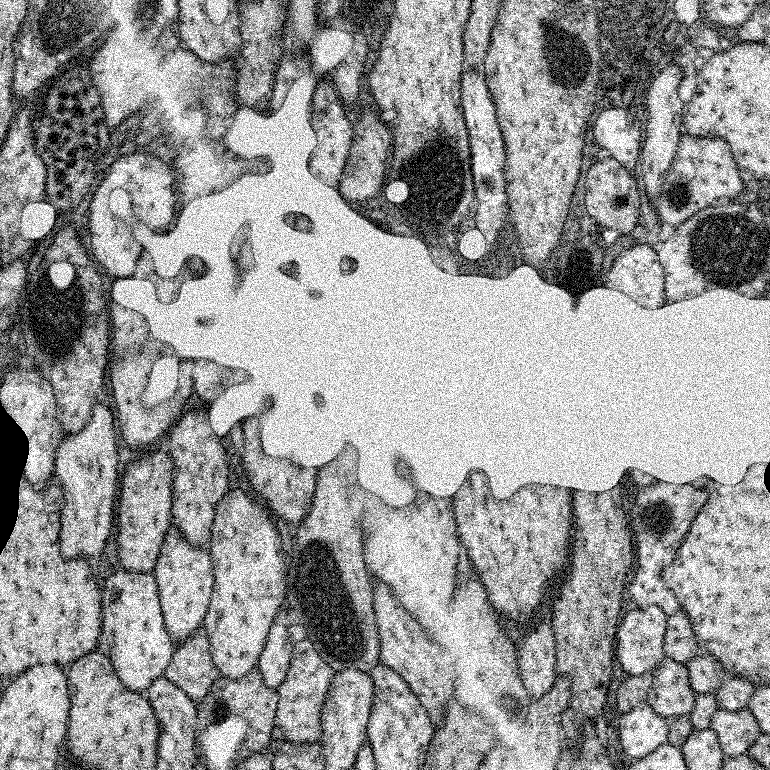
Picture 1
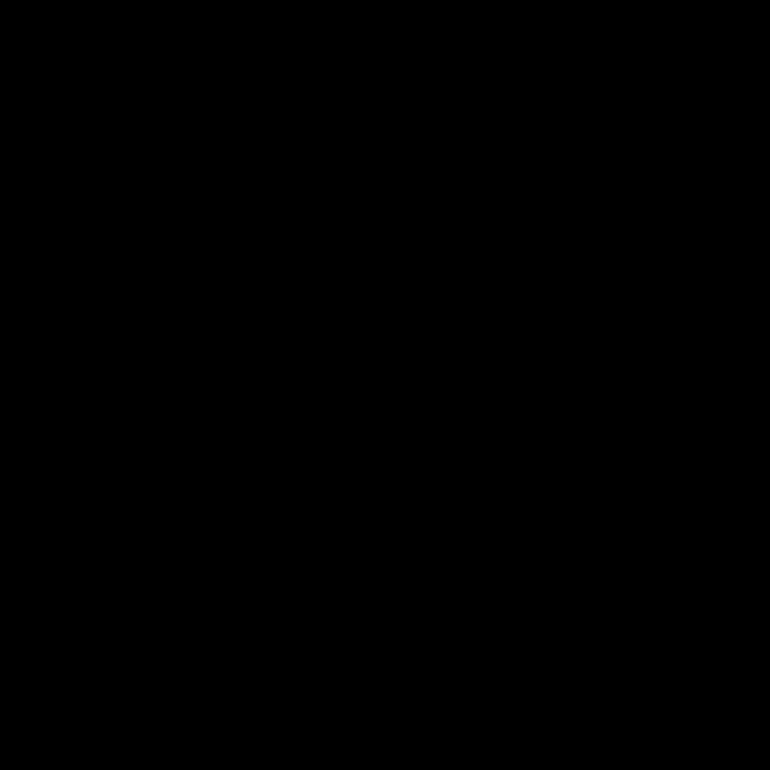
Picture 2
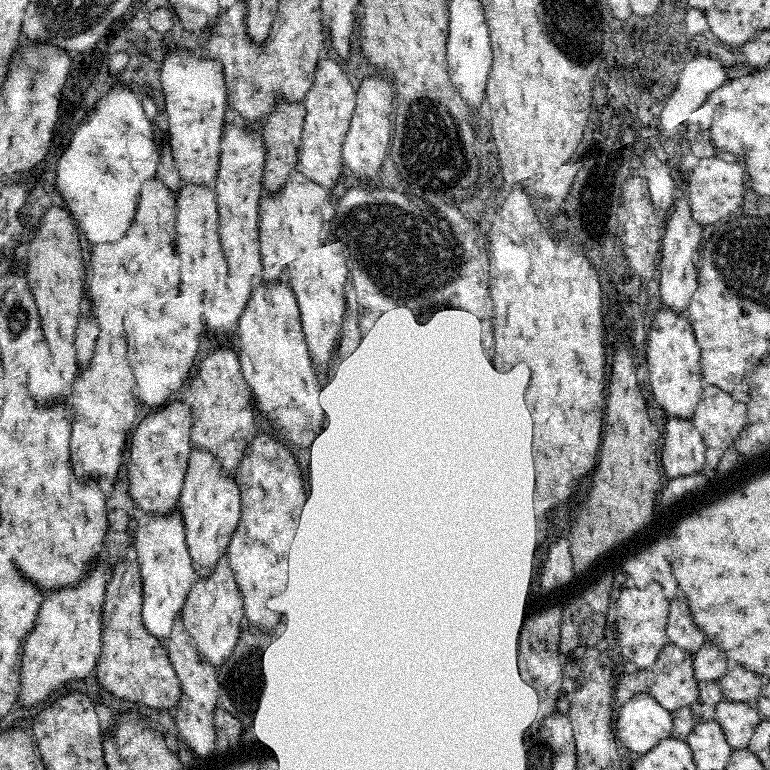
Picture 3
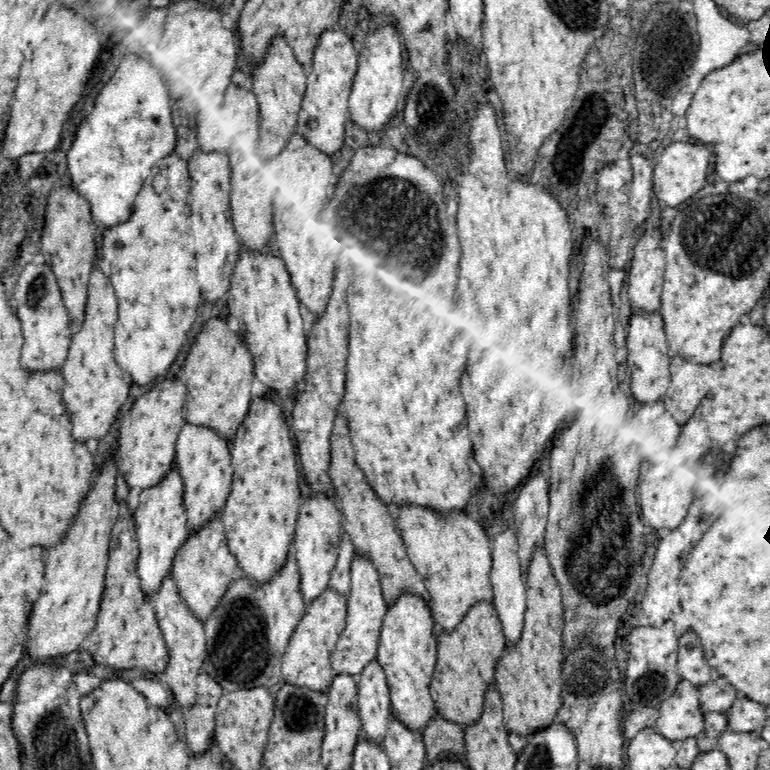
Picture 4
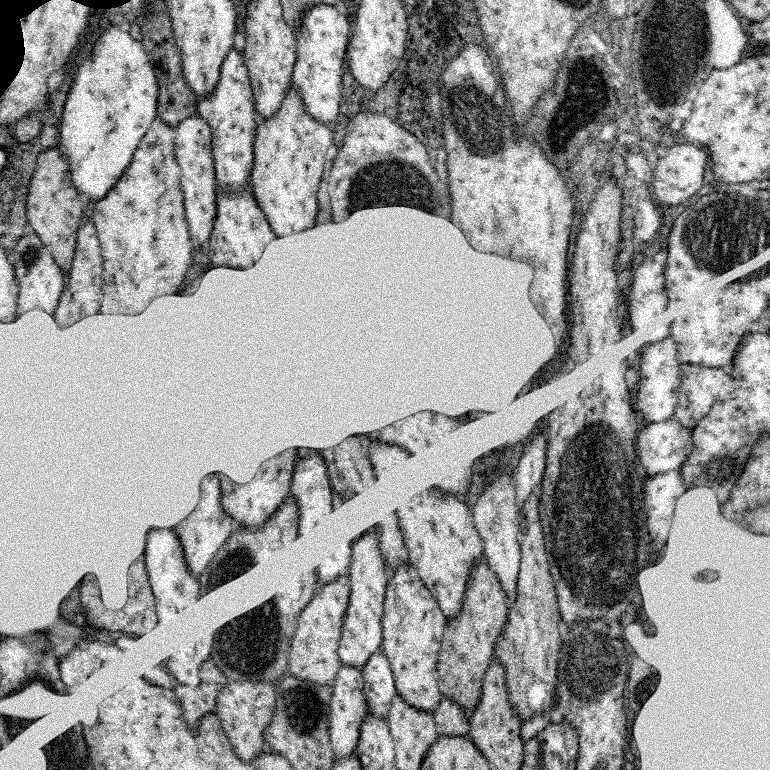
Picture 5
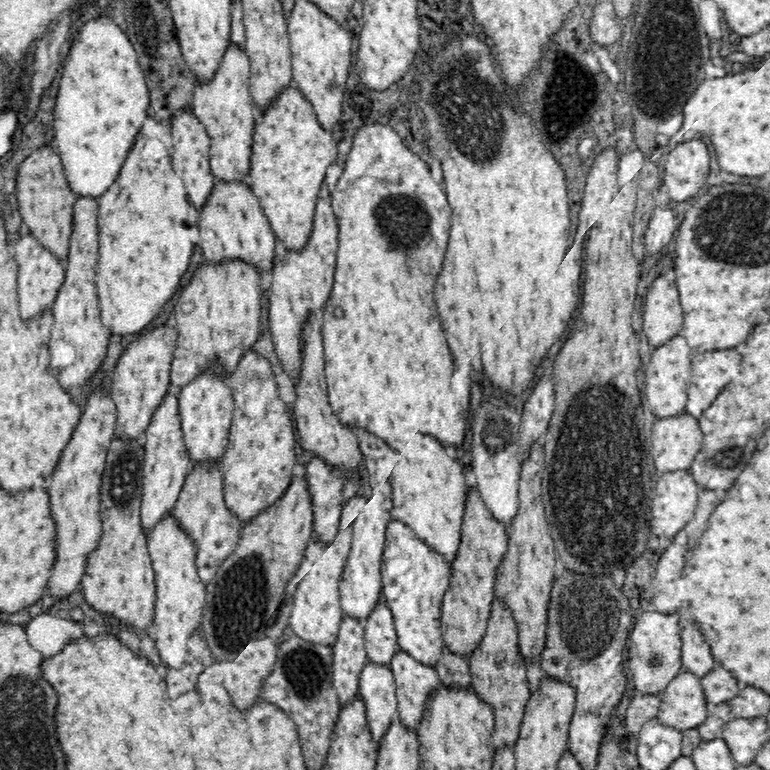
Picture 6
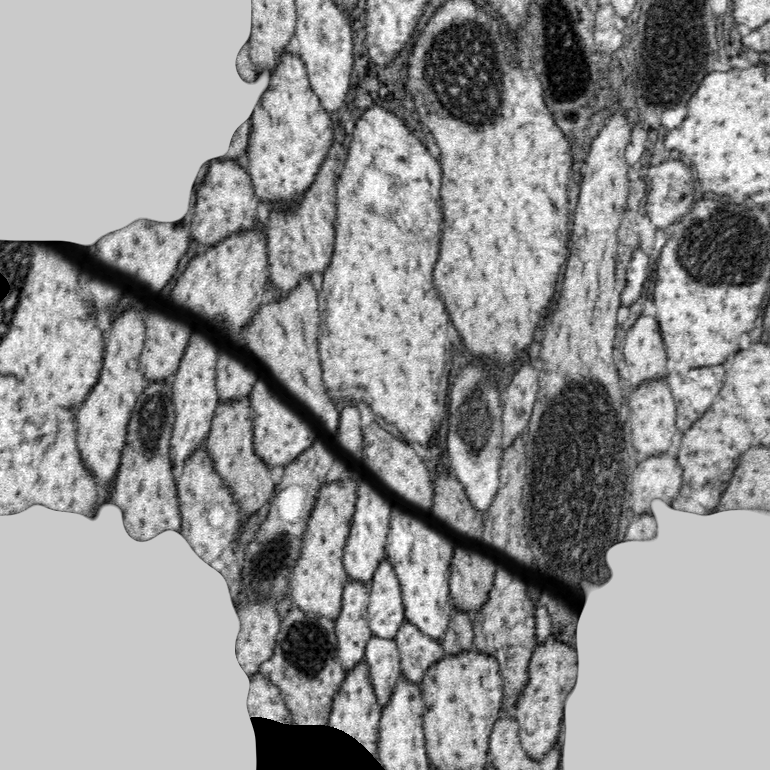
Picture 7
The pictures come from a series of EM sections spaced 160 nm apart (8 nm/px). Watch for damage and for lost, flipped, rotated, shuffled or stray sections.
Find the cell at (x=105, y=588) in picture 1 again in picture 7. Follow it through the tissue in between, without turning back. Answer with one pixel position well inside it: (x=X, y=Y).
(x=194, y=381)

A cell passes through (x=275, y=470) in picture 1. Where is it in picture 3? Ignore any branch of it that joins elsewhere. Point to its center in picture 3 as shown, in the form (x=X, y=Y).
(x=289, y=396)

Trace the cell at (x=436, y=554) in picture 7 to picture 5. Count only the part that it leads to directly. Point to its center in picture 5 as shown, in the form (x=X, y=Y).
(x=412, y=623)

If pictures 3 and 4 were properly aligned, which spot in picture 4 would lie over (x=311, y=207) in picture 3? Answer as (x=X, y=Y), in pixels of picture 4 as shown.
(x=310, y=195)

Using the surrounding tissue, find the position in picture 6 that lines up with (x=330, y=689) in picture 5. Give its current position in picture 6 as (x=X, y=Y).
(x=330, y=663)

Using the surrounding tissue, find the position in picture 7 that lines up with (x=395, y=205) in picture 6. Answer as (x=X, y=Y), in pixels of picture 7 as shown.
(x=396, y=207)

